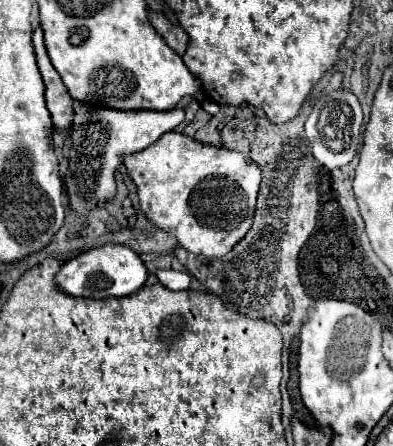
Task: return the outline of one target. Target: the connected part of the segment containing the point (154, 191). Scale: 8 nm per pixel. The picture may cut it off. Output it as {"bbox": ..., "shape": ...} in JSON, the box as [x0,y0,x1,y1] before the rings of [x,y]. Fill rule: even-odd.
{"bbox":[123,132,261,258],"shape":[[[165,132],[157,142],[123,162],[137,184],[139,204],[147,220],[173,234],[185,250],[219,258],[249,232],[261,170],[241,152],[215,148],[179,132]]]}

